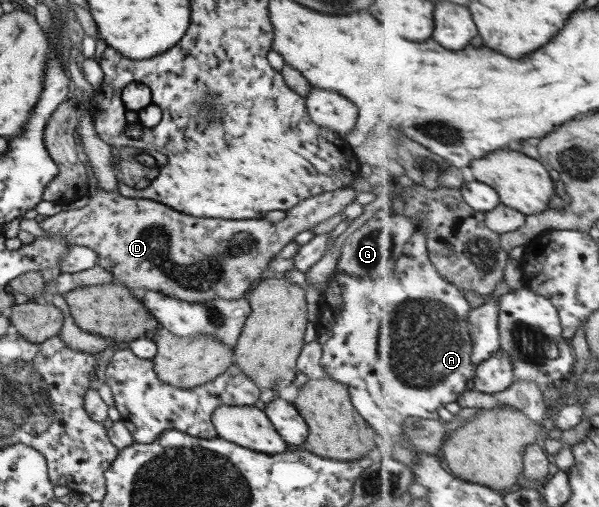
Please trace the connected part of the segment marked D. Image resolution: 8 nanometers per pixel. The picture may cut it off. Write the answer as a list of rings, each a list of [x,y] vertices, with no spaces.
[[[350,187],[297,202],[286,212],[282,222],[270,224],[266,220],[220,220],[220,218],[192,218],[170,210],[151,199],[124,198],[118,191],[102,191],[96,188],[84,206],[78,209],[58,212],[38,223],[46,233],[58,233],[76,246],[92,249],[97,254],[97,265],[110,272],[116,284],[124,284],[135,296],[147,291],[164,294],[188,304],[204,304],[222,298],[236,300],[244,297],[260,279],[262,270],[276,256],[282,247],[304,230],[312,229],[320,222],[340,212],[352,212],[353,200],[360,192]]]

